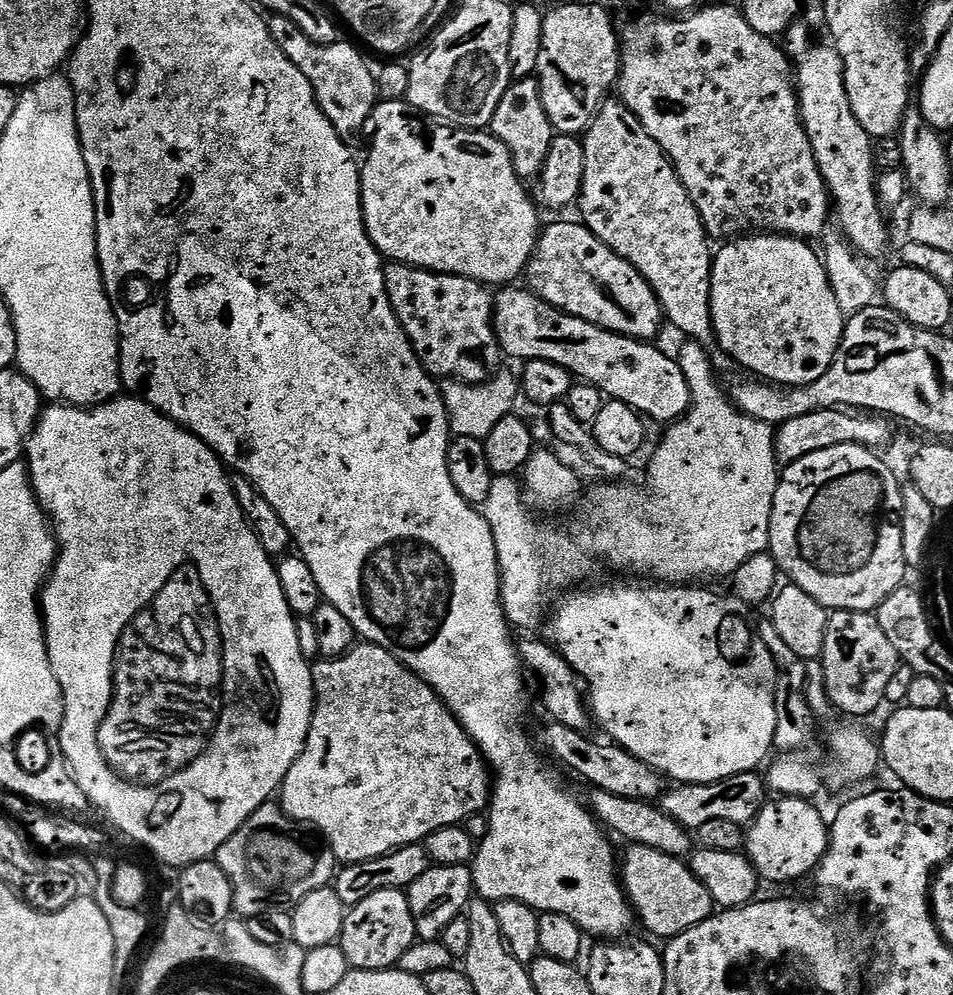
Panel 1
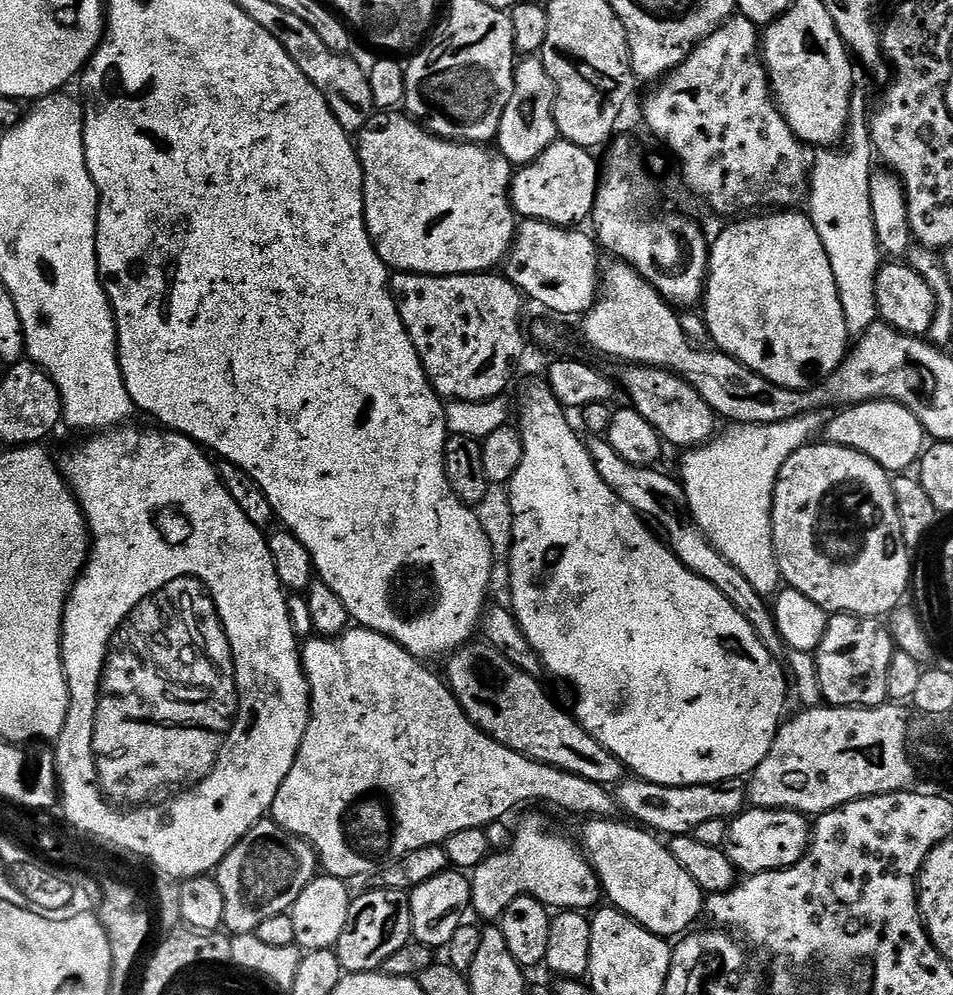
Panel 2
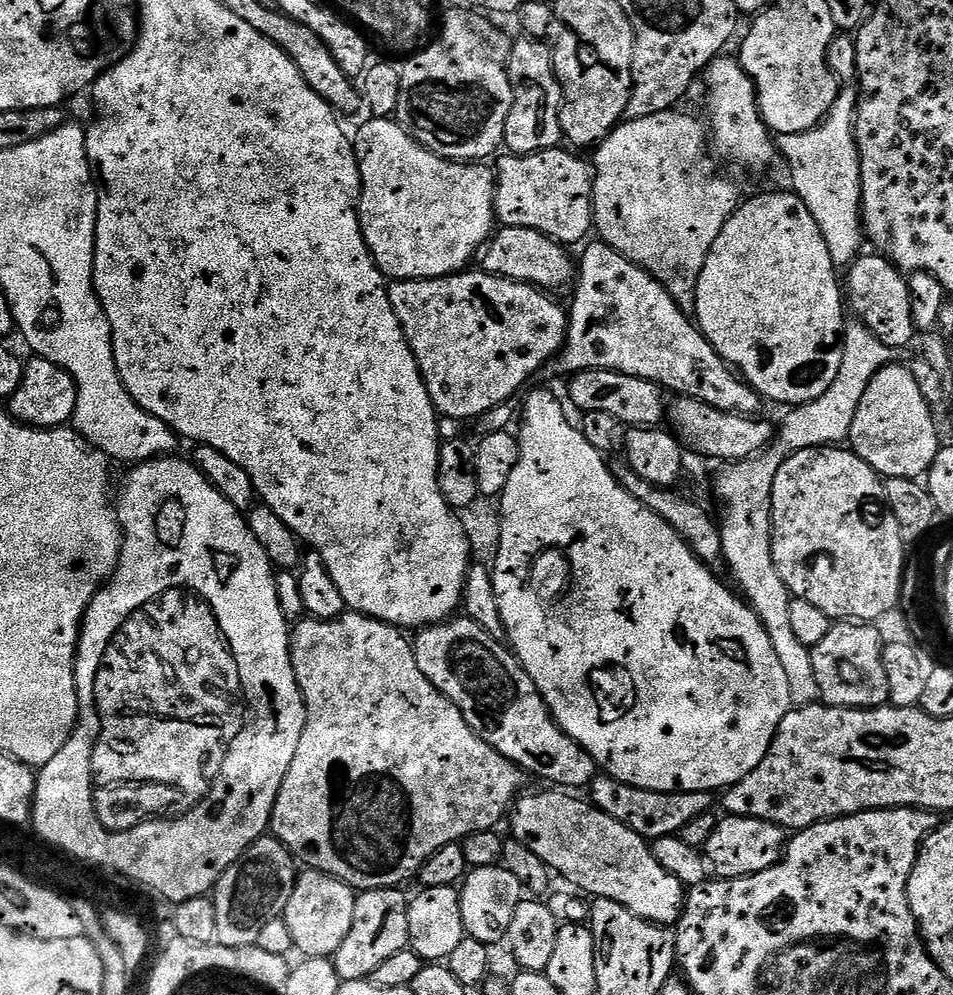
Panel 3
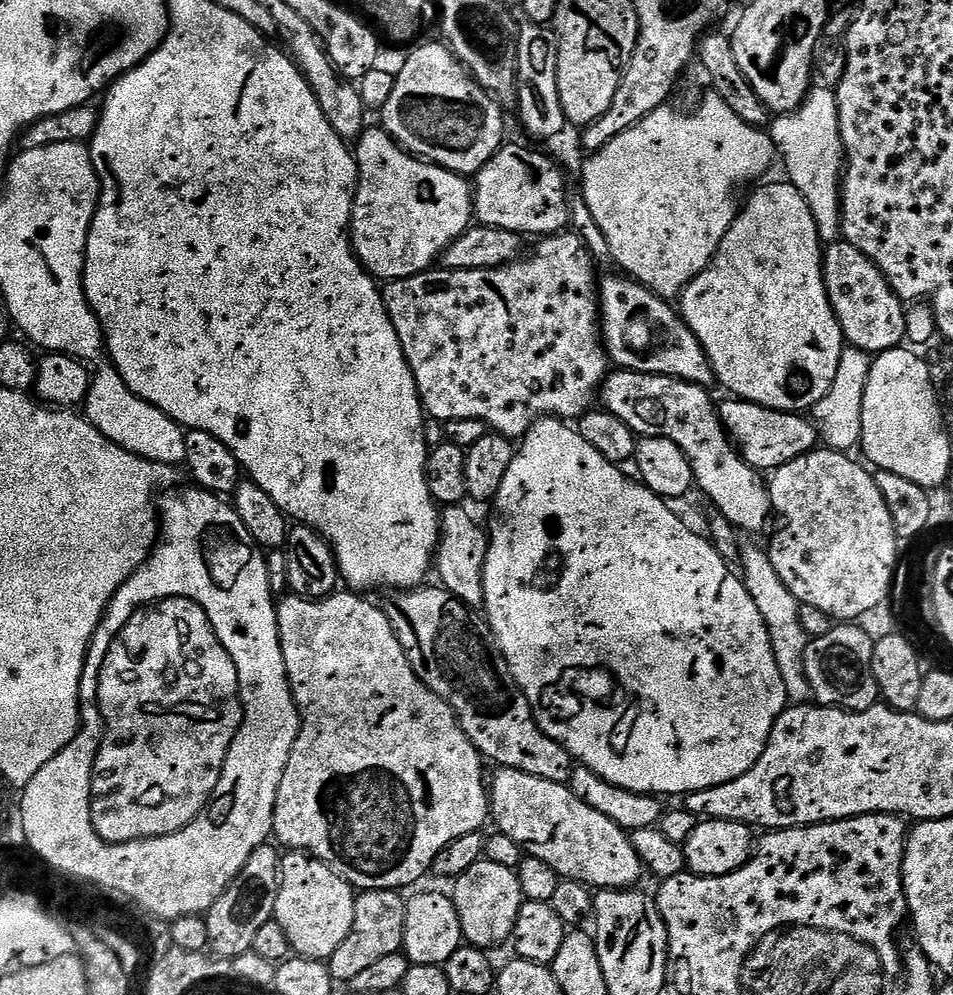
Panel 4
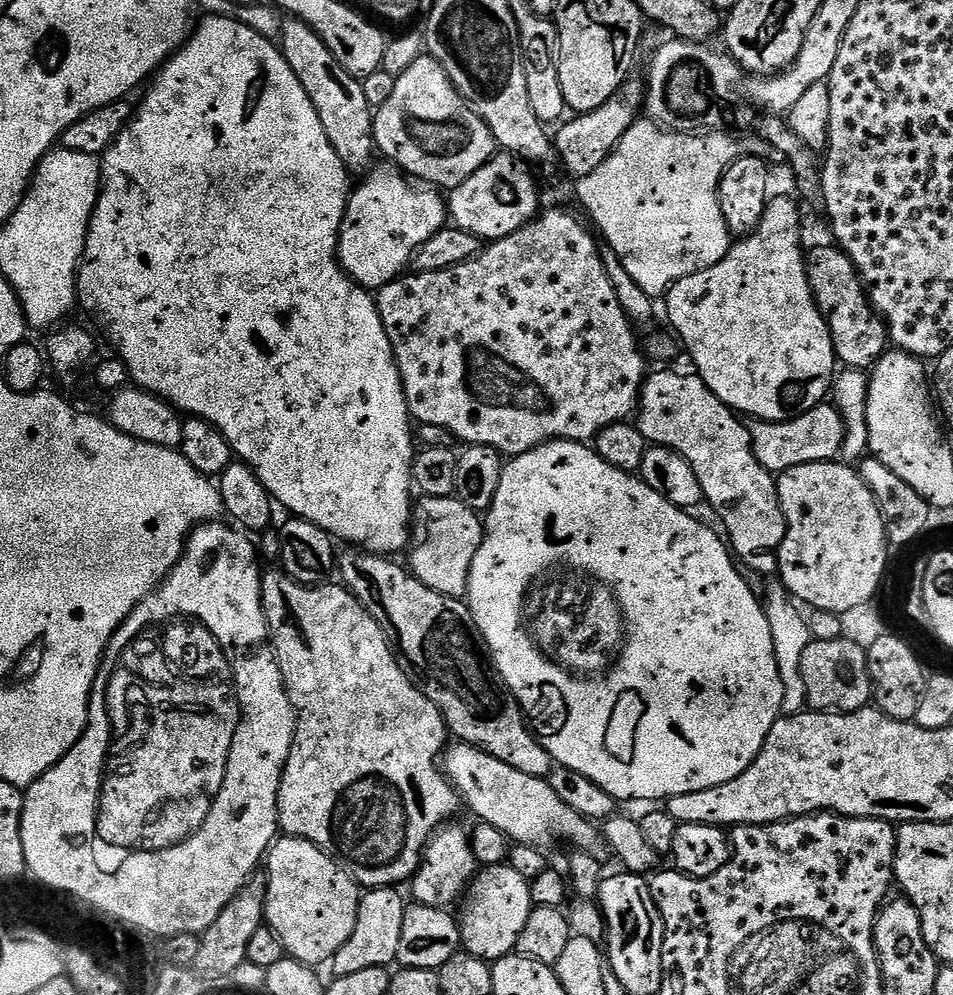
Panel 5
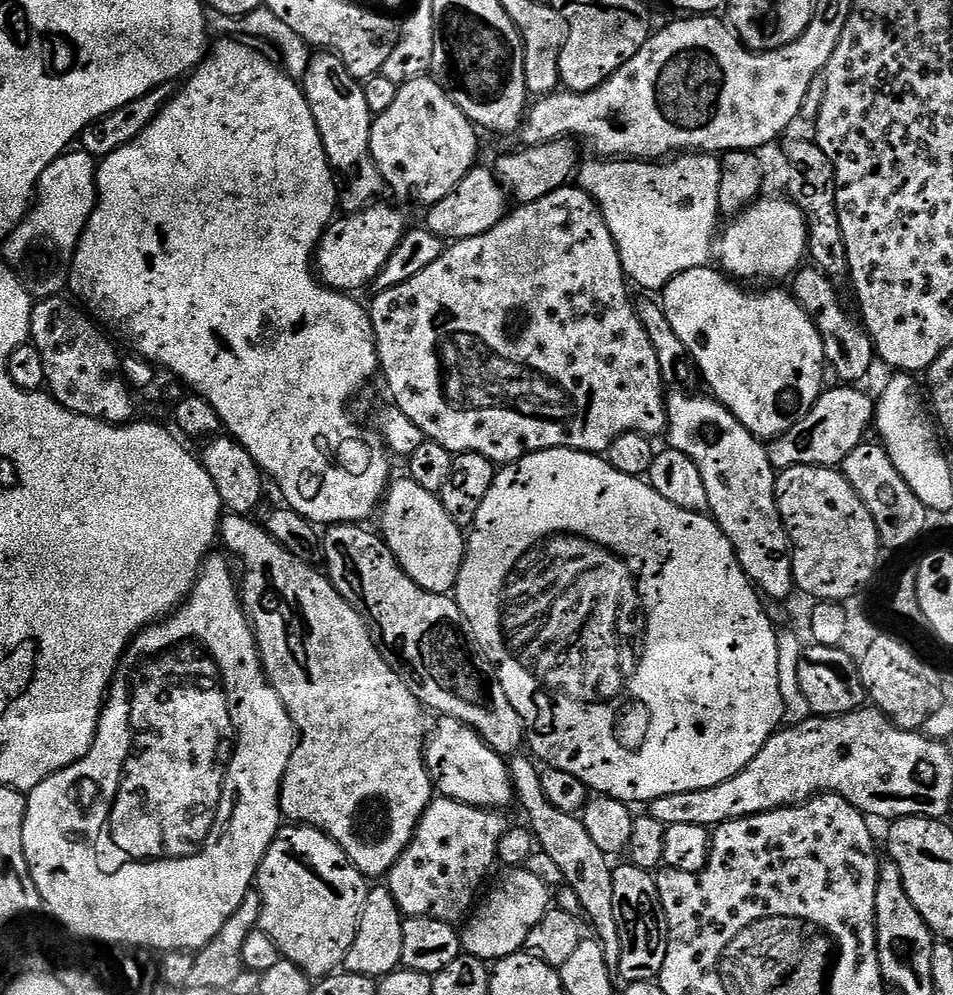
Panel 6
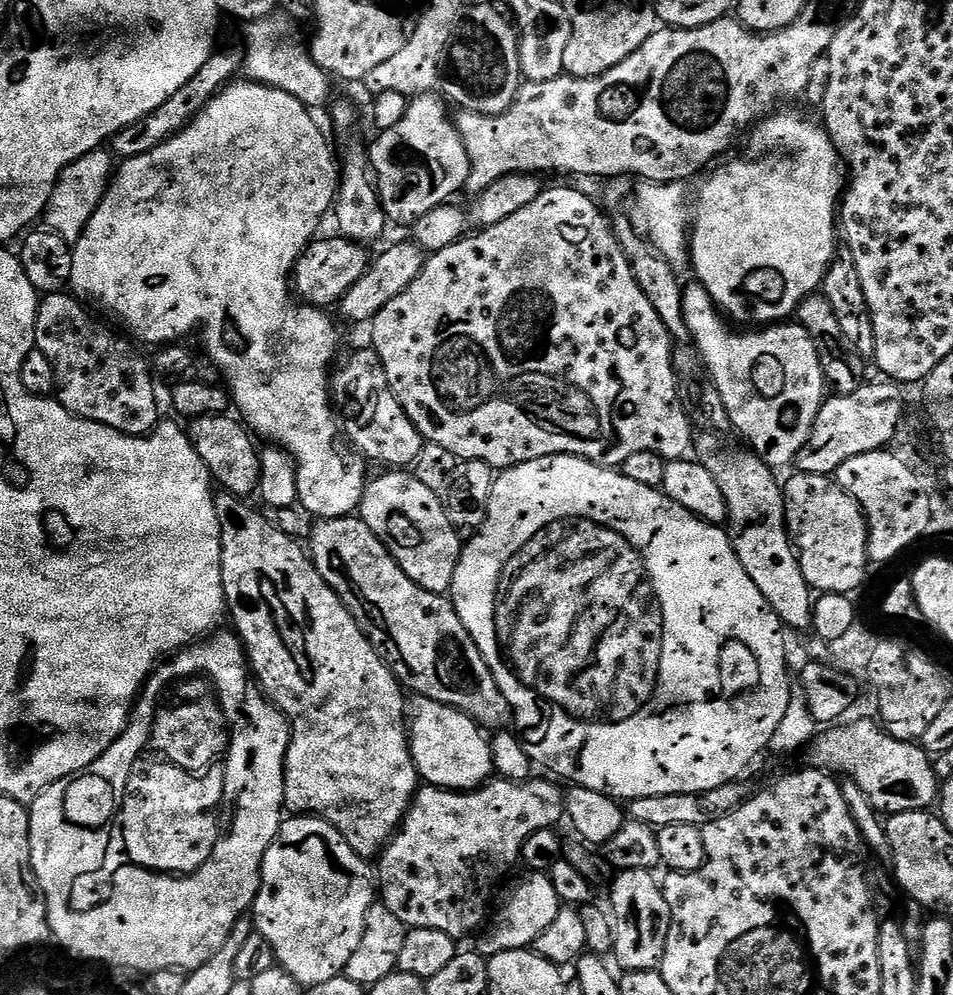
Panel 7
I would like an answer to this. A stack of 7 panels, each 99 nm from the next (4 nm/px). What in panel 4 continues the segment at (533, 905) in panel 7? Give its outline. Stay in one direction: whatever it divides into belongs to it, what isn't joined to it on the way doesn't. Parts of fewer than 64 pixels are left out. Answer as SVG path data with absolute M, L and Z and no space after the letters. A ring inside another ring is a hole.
M481 862L470 866L451 885L450 895L458 910L458 922L462 926L465 941L471 947L493 950L512 935L514 919L514 872L506 866Z

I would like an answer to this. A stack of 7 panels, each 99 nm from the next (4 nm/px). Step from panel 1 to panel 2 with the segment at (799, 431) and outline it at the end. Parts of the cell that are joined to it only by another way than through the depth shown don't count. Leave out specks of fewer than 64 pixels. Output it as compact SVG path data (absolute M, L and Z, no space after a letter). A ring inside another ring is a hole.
M869 400L864 404L843 409L824 426L825 439L846 449L856 449L878 462L889 473L907 471L919 461L926 441L926 433L917 416L909 408L893 400Z

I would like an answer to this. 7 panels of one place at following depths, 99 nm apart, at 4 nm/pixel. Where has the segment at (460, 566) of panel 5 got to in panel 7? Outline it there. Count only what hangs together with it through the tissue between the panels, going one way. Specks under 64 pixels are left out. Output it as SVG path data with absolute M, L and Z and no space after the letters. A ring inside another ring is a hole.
M388 470L385 476L369 479L360 499L359 519L388 547L398 566L418 586L431 592L447 593L462 551L461 533L446 518L437 493L426 490L408 470Z

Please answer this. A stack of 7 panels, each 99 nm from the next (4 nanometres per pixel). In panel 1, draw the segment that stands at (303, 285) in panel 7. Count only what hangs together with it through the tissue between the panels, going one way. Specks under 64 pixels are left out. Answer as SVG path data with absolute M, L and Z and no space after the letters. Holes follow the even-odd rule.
M407 99L383 100L377 103L366 122L364 132L373 132L372 145L368 148L368 157L362 160L360 170L360 197L364 203L364 221L368 237L380 251L381 257L397 264L410 264L413 268L424 268L428 272L438 272L449 276L465 276L471 280L478 280L485 286L508 286L525 275L528 263L536 250L536 243L540 241L542 223L537 201L528 197L524 189L525 181L514 170L514 162L510 158L510 150L500 139L493 136L488 130L473 130L470 128L457 128L443 122L429 122L421 118L414 111Z

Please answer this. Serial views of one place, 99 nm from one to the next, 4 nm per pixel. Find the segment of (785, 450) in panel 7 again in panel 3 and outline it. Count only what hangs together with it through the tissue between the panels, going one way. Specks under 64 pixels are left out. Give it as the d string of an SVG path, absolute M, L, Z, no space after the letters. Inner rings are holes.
M792 190L786 192L764 192L761 196L752 196L743 201L731 217L722 226L721 233L710 247L705 266L697 278L695 323L705 338L714 346L714 350L725 362L738 370L739 375L765 401L773 400L776 404L795 406L814 402L814 398L822 398L826 390L830 390L830 382L838 374L838 366L842 366L842 350L840 349L846 323L846 300L842 295L842 284L836 280L838 265L830 258L830 250L826 250L826 238L822 238L822 230L818 230L818 222L814 222L814 214L806 210L806 205Z

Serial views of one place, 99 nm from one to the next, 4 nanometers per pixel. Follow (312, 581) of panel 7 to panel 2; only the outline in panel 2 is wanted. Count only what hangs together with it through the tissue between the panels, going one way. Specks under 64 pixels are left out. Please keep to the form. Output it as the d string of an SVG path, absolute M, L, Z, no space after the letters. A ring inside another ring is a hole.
M352 626L347 632L335 638L309 638L303 641L300 661L308 679L310 693L308 725L294 766L290 766L290 774L286 774L282 786L278 786L278 794L272 803L270 816L278 826L282 826L290 834L304 837L315 848L319 867L327 875L337 876L345 882L353 882L352 880L358 879L359 876L379 877L391 864L406 858L406 854L422 850L431 844L444 844L451 836L458 834L458 830L486 829L490 823L503 821L507 817L507 812L514 811L519 804L528 804L531 800L545 800L546 803L553 804L564 812L573 812L576 816L584 816L583 818L608 818L617 811L615 797L605 785L590 782L590 778L578 778L578 774L570 774L566 770L558 770L542 762L534 762L487 736L465 714L447 683L441 677L439 680L428 669L427 663L410 655L402 645L391 640L389 636L383 636L369 628Z

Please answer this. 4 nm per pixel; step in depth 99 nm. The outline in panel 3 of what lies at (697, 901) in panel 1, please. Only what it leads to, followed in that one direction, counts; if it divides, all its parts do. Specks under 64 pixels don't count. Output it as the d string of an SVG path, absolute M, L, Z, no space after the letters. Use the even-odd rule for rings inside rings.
M544 790L548 792L532 792L521 795L510 809L512 820L511 839L517 840L527 850L533 851L557 876L565 876L573 889L587 894L597 900L609 900L626 906L638 918L649 920L661 926L675 925L684 909L686 887L682 881L666 870L652 853L652 844L639 836L630 826L622 826L618 818L610 818L602 810L598 810L587 799L579 800L579 795L569 794L564 790Z

